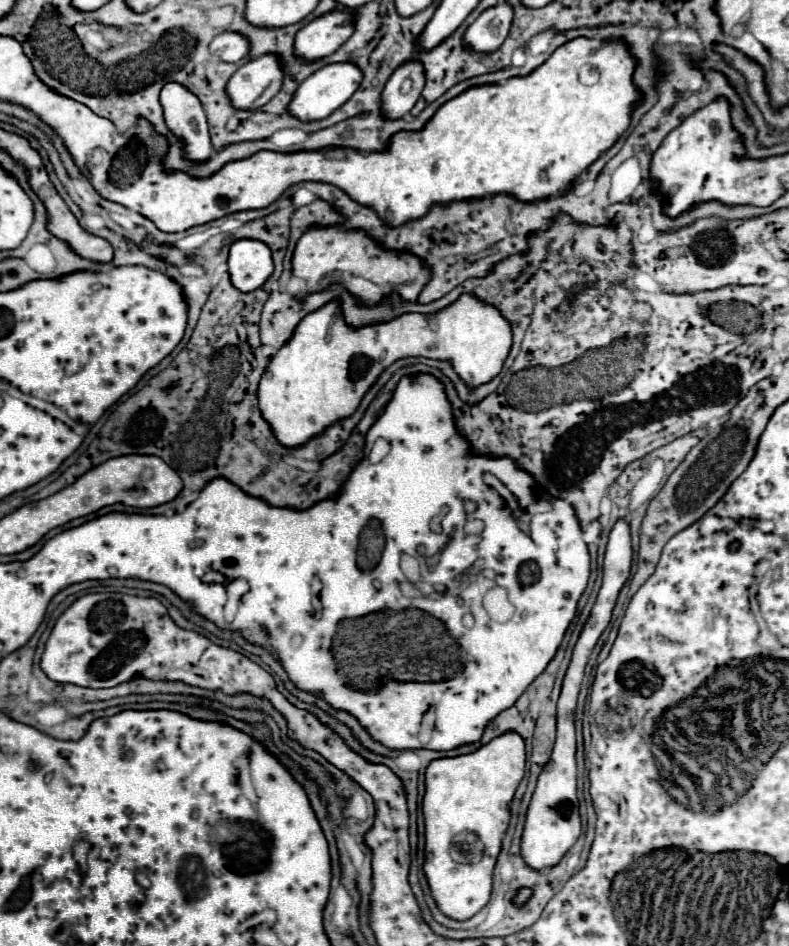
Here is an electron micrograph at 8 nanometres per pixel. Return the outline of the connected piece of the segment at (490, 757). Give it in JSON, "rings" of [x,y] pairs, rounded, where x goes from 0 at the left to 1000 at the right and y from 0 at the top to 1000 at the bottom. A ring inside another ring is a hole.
{"rings":[[[639,775],[619,788],[608,790],[596,798],[553,802],[540,813],[540,838],[535,845],[535,859],[540,872],[540,910],[537,923],[555,961],[578,974],[596,971],[603,967],[621,950],[624,942],[624,921],[629,906],[634,902],[636,885],[646,870],[646,847],[657,828],[665,819],[665,785],[657,775]]]}

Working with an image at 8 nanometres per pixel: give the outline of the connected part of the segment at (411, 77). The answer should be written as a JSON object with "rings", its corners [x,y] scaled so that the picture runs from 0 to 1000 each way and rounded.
{"rings":[[[517,64],[507,69],[497,77],[494,86],[484,96],[484,107],[482,107],[484,124],[499,126],[499,124],[517,122],[525,109],[530,107],[535,94],[537,94],[535,69],[527,64]]]}

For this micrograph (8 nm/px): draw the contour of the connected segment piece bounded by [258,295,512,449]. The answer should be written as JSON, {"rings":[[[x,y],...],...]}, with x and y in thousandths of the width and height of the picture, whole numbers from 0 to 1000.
{"rings":[[[586,312],[580,318],[555,329],[553,333],[517,331],[502,335],[494,341],[479,346],[459,346],[459,348],[441,346],[433,337],[433,331],[428,329],[428,318],[421,318],[408,327],[388,333],[378,341],[370,358],[342,379],[342,386],[327,407],[327,428],[350,466],[362,475],[375,475],[378,470],[393,466],[393,462],[408,460],[408,453],[416,453],[418,449],[423,449],[423,445],[433,445],[444,441],[454,432],[464,413],[484,396],[484,392],[504,379],[512,377],[563,379],[583,396],[591,409],[598,411],[624,403],[636,392],[646,367],[649,367],[649,352],[644,339],[634,333],[631,327],[606,318],[601,312]]]}

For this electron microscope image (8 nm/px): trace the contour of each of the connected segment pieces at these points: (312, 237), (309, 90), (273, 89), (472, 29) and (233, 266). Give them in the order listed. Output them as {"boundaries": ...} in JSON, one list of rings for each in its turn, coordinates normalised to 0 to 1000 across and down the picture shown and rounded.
{"boundaries":[[[[398,240],[393,244],[388,244],[375,263],[373,263],[373,272],[370,272],[370,291],[380,293],[388,297],[388,305],[375,310],[375,316],[385,316],[388,312],[411,308],[418,301],[433,301],[441,305],[444,312],[449,312],[454,316],[456,322],[461,325],[477,325],[487,318],[487,314],[494,314],[494,310],[502,310],[510,318],[527,318],[527,314],[532,312],[535,303],[542,299],[545,295],[545,284],[525,270],[520,267],[502,267],[502,265],[489,265],[482,263],[482,259],[464,251],[464,246],[459,244],[449,244],[449,242],[433,242],[433,240]]],[[[421,67],[421,69],[413,69],[413,71],[403,73],[401,77],[395,77],[390,84],[385,84],[378,90],[378,94],[375,94],[375,98],[373,98],[373,103],[370,103],[368,111],[365,111],[368,122],[373,122],[375,126],[388,128],[388,130],[411,126],[421,117],[433,113],[446,103],[446,98],[454,94],[456,86],[459,86],[459,75],[449,67]]],[[[332,58],[307,69],[286,88],[286,100],[299,115],[330,115],[357,92],[355,62]]],[[[644,3],[626,5],[588,33],[588,50],[601,56],[624,56],[644,39],[649,24],[649,7]]],[[[299,255],[292,261],[289,270],[289,289],[294,301],[307,308],[317,310],[337,299],[345,291],[345,270],[337,257],[332,255]]]]}

